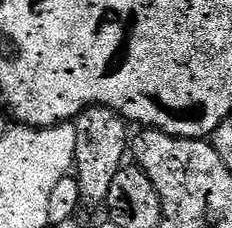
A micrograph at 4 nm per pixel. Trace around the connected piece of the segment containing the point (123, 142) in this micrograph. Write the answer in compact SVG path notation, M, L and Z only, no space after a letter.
M88 106L73 120L76 129L74 176L79 183L80 207L99 209L105 204L112 179L124 165L128 153L127 122L104 106Z

